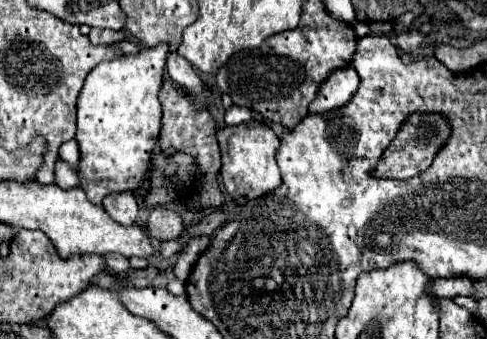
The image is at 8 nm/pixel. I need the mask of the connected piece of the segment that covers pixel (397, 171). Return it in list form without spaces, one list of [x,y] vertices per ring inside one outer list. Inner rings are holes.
[[[413,113],[409,119],[401,125],[399,133],[391,141],[391,145],[383,151],[383,157],[379,159],[377,167],[371,169],[371,175],[375,177],[389,177],[389,179],[409,179],[429,169],[439,149],[449,141],[451,137],[451,123],[441,113]]]

